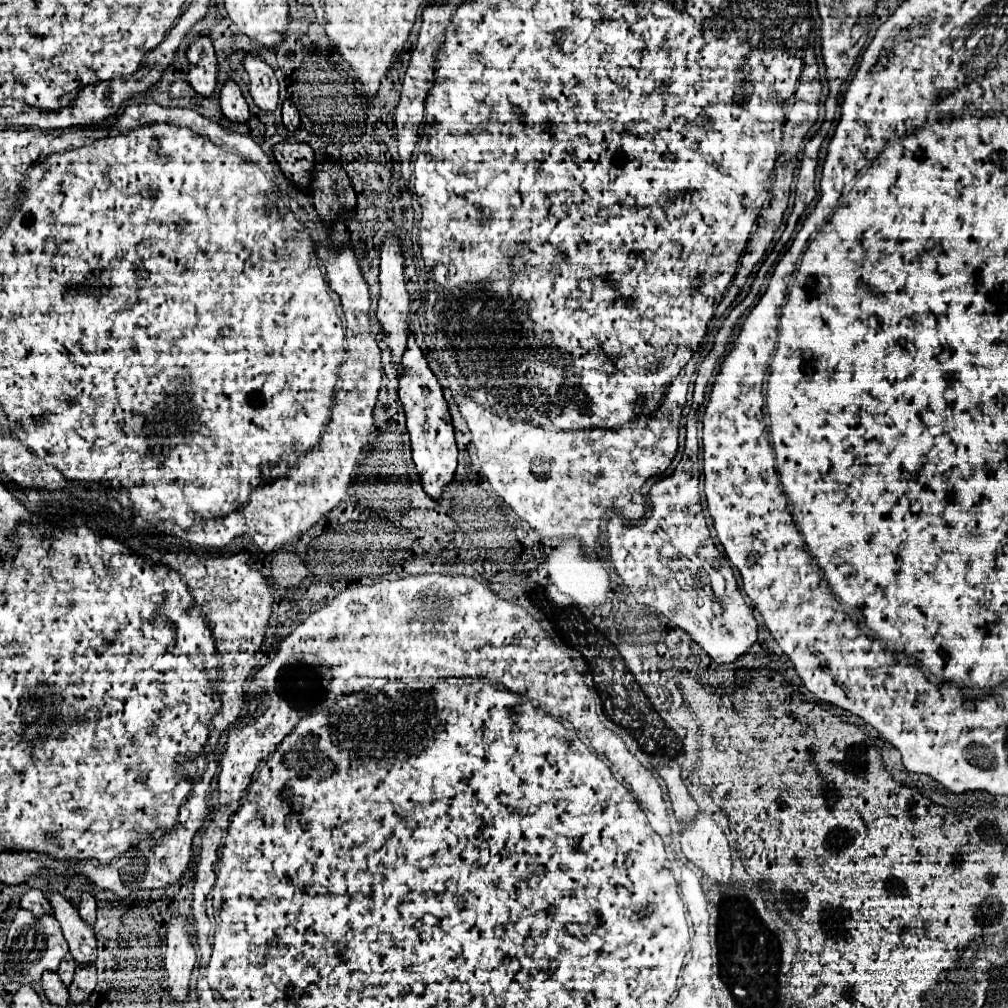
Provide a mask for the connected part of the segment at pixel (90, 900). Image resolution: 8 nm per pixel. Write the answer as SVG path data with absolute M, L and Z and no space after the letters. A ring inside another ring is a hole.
M90 892L82 894L82 900L78 904L78 912L88 924L94 924L94 920L96 920L96 900Z

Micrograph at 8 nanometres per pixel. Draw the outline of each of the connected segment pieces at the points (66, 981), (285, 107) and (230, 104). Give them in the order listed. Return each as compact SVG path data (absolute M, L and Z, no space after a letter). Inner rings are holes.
M68 952L68 954L62 958L60 968L58 968L58 974L60 974L64 986L70 986L72 976L74 976L74 970L76 970L76 962L74 962L74 958L70 958L70 952Z
M284 100L280 110L282 110L282 122L284 122L284 126L288 130L294 130L294 128L300 126L300 116L298 116L298 110L296 110L296 106L292 102Z
M228 78L220 90L220 108L232 122L246 122L250 118L248 104L240 92L240 86L232 78Z

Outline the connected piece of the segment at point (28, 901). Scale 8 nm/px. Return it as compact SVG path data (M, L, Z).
M30 888L28 892L24 892L20 906L26 908L26 910L32 910L34 916L42 916L42 914L50 912L50 904L48 904L44 892L38 890L38 888Z

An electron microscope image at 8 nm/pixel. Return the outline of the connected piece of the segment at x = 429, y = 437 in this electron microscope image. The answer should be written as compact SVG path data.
M414 336L408 338L406 354L402 354L402 370L400 370L400 388L398 388L404 412L406 412L406 426L410 432L412 442L412 458L416 464L416 470L420 474L424 490L432 498L440 498L442 488L454 478L456 472L456 438L454 438L454 426L448 412L448 404L442 396L442 388L428 368L428 362L422 354L422 350L416 346Z

